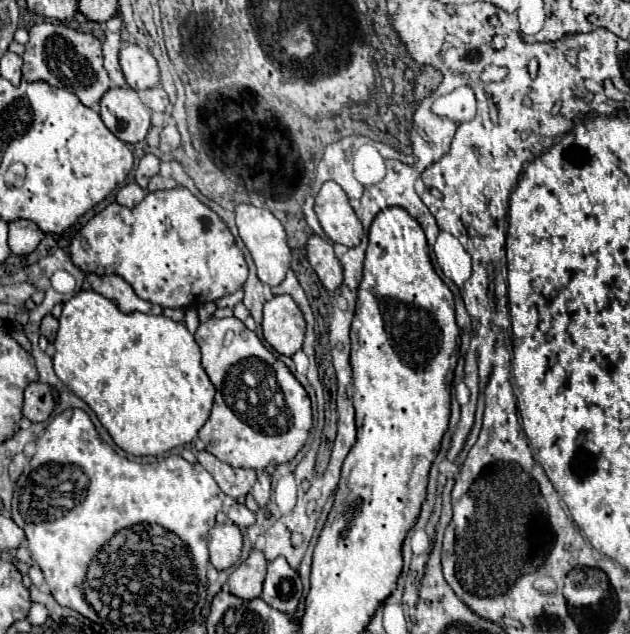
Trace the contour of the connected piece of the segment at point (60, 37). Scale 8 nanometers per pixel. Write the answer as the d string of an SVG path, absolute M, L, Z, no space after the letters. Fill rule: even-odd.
M44 20L30 28L30 40L26 44L26 52L22 54L24 66L22 76L28 82L44 80L50 86L70 90L80 98L80 102L98 112L98 102L102 94L112 88L108 72L102 66L102 42L92 32L78 32L66 24Z

